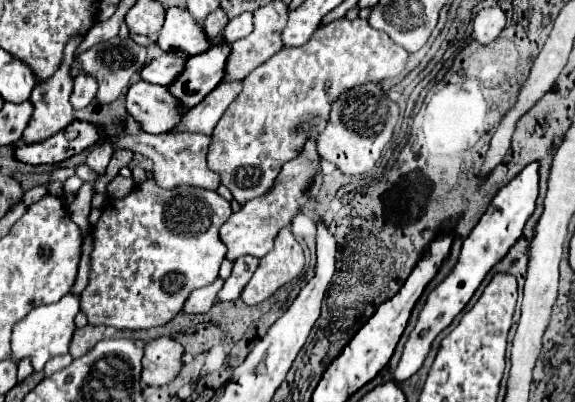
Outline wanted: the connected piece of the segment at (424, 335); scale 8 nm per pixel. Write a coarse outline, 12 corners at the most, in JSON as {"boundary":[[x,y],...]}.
{"boundary":[[540,163],[498,191],[428,295],[394,371],[422,365],[536,211]]}

